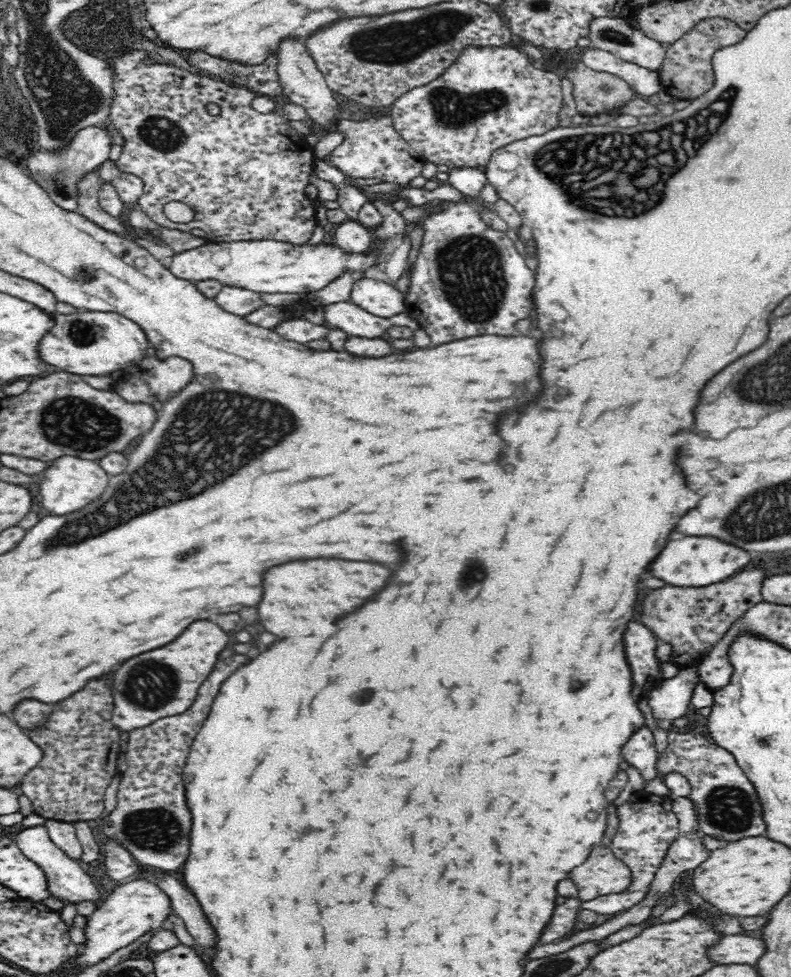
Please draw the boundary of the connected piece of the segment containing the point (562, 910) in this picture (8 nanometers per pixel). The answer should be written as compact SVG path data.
M578 896L576 898L556 898L556 908L550 924L546 926L542 934L542 942L552 942L556 939L562 939L566 934L572 932L572 927L578 920L578 913L581 910L583 900Z

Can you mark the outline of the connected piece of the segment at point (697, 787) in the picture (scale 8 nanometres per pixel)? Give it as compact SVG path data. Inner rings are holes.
M672 730L668 740L668 746L659 753L657 769L660 774L678 772L687 778L691 784L689 799L697 810L699 830L706 835L720 836L728 842L746 836L764 836L766 822L762 820L763 806L759 794L732 754L716 743L708 742L700 734L675 733Z

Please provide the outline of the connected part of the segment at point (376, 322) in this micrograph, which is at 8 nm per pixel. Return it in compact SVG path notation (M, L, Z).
M352 301L336 302L323 307L325 322L336 326L350 336L364 336L364 338L384 338L387 330L393 326L407 326L418 330L420 319L408 309L402 310L396 316L382 318L374 316Z

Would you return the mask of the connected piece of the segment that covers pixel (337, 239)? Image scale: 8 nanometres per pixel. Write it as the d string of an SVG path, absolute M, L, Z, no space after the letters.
M345 220L338 225L334 232L334 244L347 254L366 254L370 243L369 228L365 227L358 220Z

